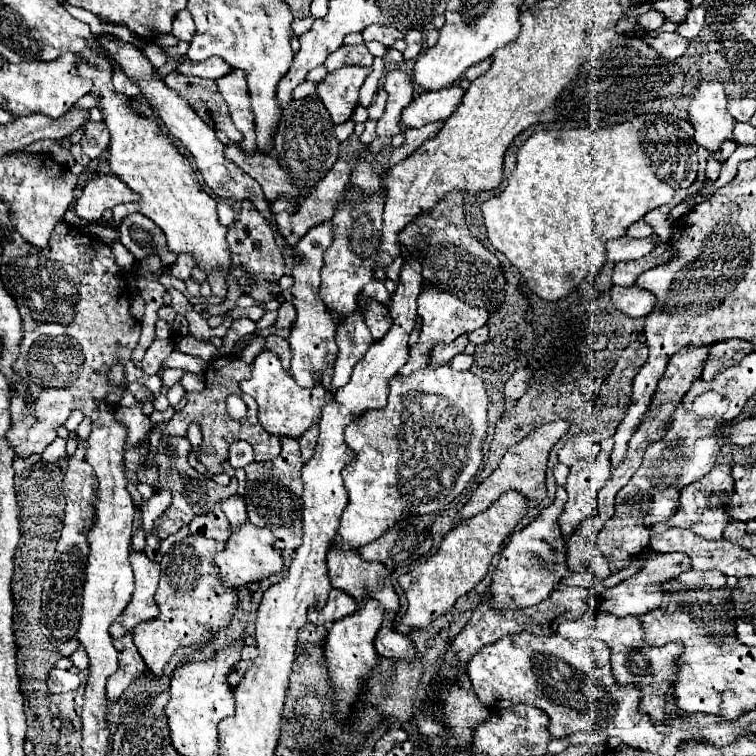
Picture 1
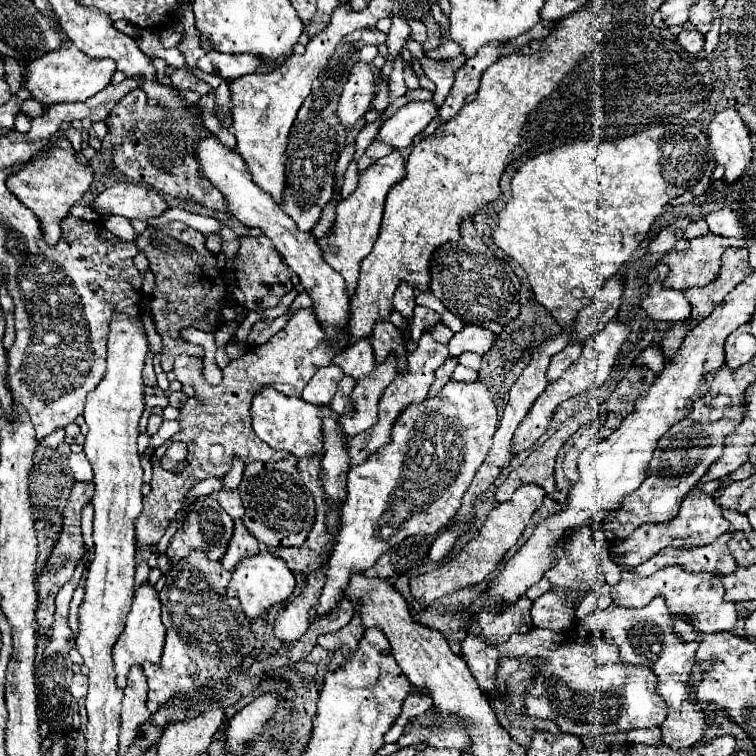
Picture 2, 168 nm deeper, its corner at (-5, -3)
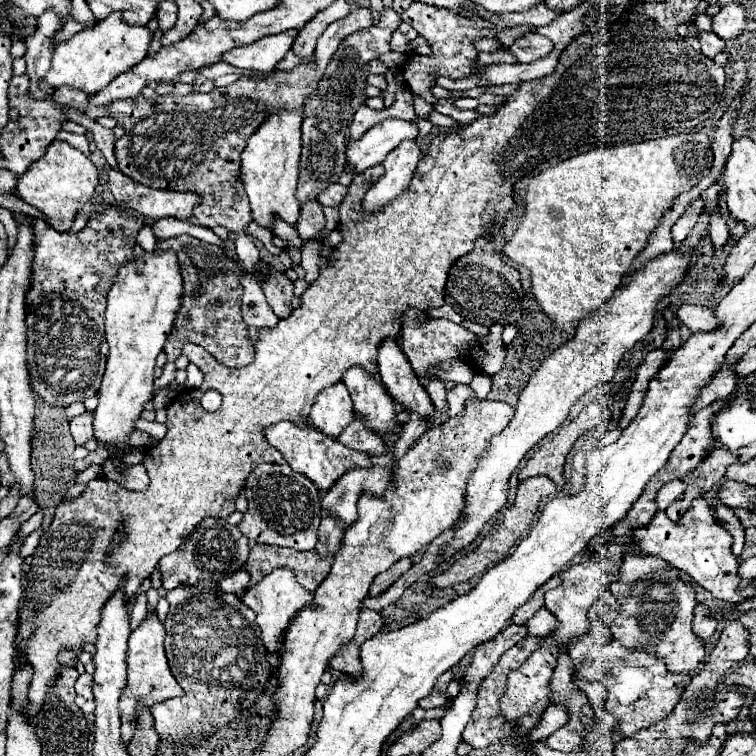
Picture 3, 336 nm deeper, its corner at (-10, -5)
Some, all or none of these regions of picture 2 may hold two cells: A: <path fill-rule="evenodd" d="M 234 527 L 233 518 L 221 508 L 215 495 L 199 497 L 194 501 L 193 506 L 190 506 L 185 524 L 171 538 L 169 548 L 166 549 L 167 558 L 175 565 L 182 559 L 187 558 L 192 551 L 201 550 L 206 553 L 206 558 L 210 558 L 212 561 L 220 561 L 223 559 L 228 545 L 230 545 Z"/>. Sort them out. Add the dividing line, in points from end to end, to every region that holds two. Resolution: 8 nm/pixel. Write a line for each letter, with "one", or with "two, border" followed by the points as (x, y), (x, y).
A: one

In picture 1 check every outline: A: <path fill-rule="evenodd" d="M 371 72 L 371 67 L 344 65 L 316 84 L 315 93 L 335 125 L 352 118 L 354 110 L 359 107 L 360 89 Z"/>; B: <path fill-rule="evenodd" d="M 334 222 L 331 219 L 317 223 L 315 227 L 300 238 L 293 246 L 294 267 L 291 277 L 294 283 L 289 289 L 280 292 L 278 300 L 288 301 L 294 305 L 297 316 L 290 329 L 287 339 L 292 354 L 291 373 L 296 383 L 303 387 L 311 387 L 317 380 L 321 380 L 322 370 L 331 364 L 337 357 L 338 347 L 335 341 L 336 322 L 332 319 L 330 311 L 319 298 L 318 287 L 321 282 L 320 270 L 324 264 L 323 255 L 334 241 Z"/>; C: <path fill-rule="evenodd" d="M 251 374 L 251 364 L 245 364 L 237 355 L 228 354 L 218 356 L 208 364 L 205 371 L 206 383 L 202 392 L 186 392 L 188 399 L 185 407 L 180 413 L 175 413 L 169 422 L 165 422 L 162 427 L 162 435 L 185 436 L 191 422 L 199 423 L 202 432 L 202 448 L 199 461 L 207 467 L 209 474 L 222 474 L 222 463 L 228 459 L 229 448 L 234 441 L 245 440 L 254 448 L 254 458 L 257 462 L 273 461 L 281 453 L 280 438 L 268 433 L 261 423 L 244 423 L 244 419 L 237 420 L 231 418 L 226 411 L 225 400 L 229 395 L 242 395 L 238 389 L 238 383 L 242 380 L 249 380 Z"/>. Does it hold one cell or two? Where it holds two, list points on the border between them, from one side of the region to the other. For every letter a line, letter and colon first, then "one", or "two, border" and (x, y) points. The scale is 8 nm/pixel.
A: one
B: one
C: one

